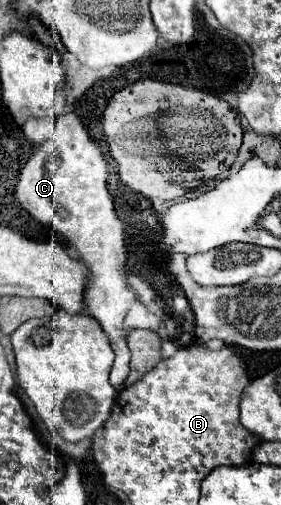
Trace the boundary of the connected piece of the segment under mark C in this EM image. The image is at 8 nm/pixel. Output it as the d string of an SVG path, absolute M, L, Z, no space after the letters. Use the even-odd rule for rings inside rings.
M74 111L56 119L52 141L40 145L40 149L24 165L20 181L16 185L16 199L34 219L64 235L78 251L78 259L90 267L92 275L84 295L86 313L90 313L102 325L104 333L110 339L110 347L116 353L110 383L116 391L122 391L124 379L130 371L130 349L126 345L128 331L160 327L162 319L148 313L148 309L134 297L134 293L126 285L124 225L116 217L114 203L106 189L108 163L104 161L100 147L90 139L80 117Z

